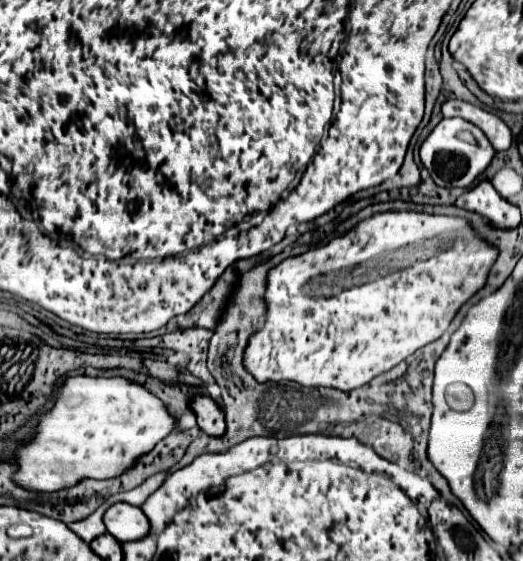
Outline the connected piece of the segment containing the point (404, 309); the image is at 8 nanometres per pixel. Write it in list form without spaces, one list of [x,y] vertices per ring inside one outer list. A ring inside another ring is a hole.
[[[382,212],[362,220],[354,230],[330,240],[326,246],[286,258],[270,270],[266,324],[250,338],[244,366],[258,382],[294,380],[302,386],[332,386],[340,390],[364,386],[374,376],[394,368],[418,348],[430,344],[430,340],[438,340],[458,308],[484,286],[486,272],[496,254],[496,248],[482,242],[464,218],[422,212]],[[326,274],[334,274],[334,286],[336,282],[340,284],[338,294],[330,298],[308,296],[304,292],[306,284]]]

